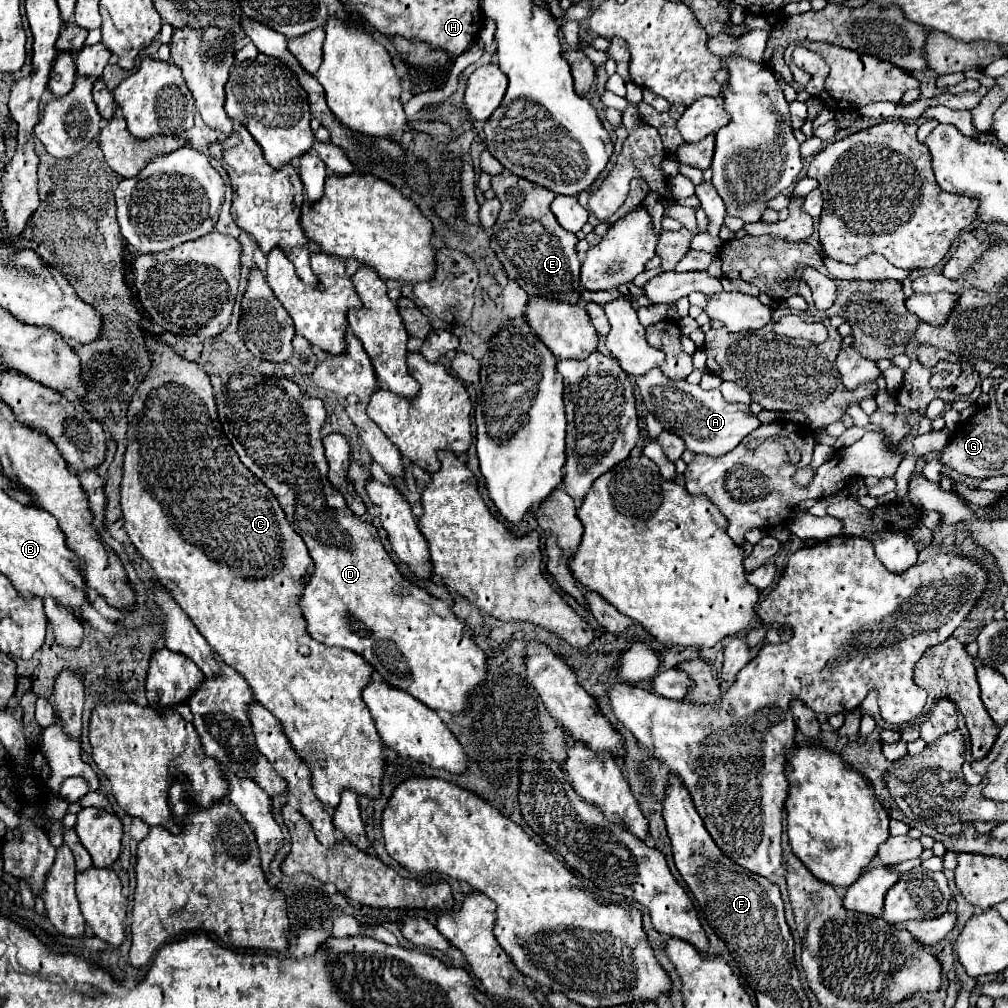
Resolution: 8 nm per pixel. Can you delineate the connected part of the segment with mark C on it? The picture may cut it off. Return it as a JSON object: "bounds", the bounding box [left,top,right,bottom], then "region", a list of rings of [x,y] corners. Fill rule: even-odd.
{"bounds":[121,337,383,807],"region":[[[149,337],[147,341],[152,366],[149,370],[149,379],[145,377],[143,383],[137,387],[129,411],[127,411],[127,451],[125,451],[125,463],[123,463],[123,481],[121,481],[121,511],[125,519],[125,531],[141,557],[153,567],[157,579],[163,583],[163,587],[175,597],[175,601],[181,605],[181,609],[189,615],[189,619],[195,623],[199,633],[211,643],[213,651],[231,667],[235,667],[249,687],[253,689],[253,697],[257,703],[261,703],[265,709],[269,709],[283,725],[283,731],[291,743],[291,747],[297,751],[297,755],[305,761],[305,765],[311,771],[311,789],[317,795],[321,803],[329,803],[329,807],[337,807],[341,789],[353,789],[357,793],[379,797],[381,795],[381,777],[383,777],[383,741],[375,729],[375,723],[369,715],[369,709],[365,707],[361,699],[361,687],[371,679],[373,667],[361,657],[361,655],[345,648],[327,647],[323,643],[317,643],[311,639],[311,635],[305,629],[305,619],[301,617],[301,611],[297,607],[297,597],[301,597],[301,591],[313,573],[313,561],[309,557],[309,551],[305,543],[299,539],[299,535],[291,529],[287,517],[283,515],[281,505],[277,503],[275,495],[239,461],[235,449],[231,447],[229,439],[225,437],[221,429],[221,421],[217,415],[217,403],[213,397],[213,387],[209,381],[209,375],[191,361],[185,361],[179,357],[171,347],[165,343]],[[249,579],[255,581],[255,585],[249,585]]]}

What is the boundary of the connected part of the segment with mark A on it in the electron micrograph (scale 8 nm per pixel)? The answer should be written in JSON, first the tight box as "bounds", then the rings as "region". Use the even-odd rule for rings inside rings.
{"bounds":[637,369,761,457],"region":[[[653,369],[649,371],[649,375],[637,379],[637,387],[647,409],[655,415],[663,429],[679,435],[685,441],[687,449],[691,449],[693,453],[723,457],[761,425],[759,419],[751,413],[749,405],[725,401],[719,389],[703,391],[699,385],[691,385],[685,379],[681,381],[667,379],[661,373],[661,369]]]}

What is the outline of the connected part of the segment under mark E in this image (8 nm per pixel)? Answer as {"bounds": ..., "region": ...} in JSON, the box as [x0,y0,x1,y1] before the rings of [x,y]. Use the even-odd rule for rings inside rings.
{"bounds":[491,171,581,303],"region":[[[503,171],[491,179],[491,189],[497,193],[503,209],[493,227],[491,247],[497,253],[503,269],[531,295],[551,295],[567,303],[581,299],[579,287],[579,259],[575,251],[575,233],[565,231],[549,205],[555,197],[553,191],[521,179],[509,171]]]}

